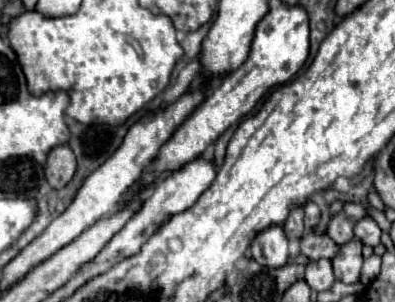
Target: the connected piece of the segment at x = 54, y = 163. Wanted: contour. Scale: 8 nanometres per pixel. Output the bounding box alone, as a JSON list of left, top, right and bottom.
[45,145,77,189]

